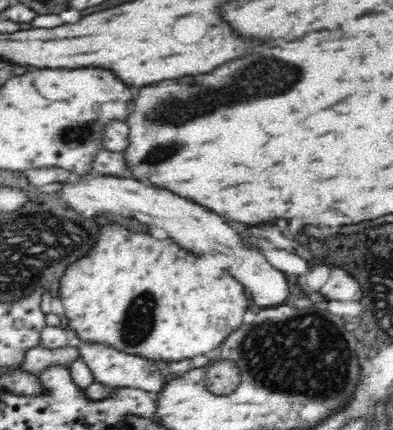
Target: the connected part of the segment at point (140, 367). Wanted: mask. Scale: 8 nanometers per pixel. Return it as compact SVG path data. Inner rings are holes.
M80 344L80 356L90 366L94 380L110 388L135 388L158 392L164 380L160 370L146 357L125 354L101 344Z

